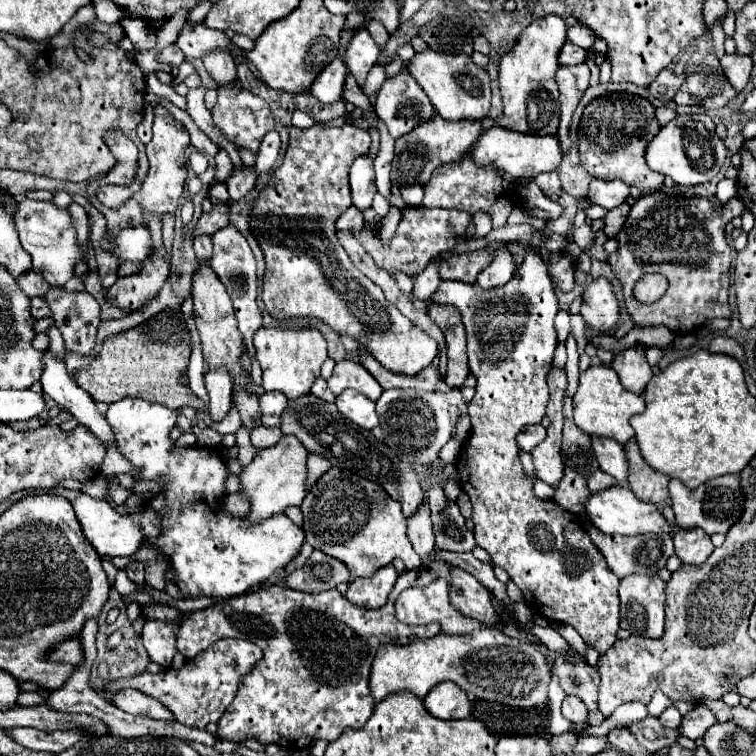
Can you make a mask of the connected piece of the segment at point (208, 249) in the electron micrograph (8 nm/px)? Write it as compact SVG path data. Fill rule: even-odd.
M198 235L194 239L194 251L200 265L206 265L212 259L212 239L208 235Z

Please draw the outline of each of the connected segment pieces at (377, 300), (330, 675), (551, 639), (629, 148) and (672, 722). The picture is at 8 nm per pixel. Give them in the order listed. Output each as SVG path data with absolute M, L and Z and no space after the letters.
M314 123L310 129L290 127L290 145L286 157L282 165L270 175L264 191L260 191L258 197L252 201L252 211L248 219L250 231L258 239L266 261L262 301L268 313L282 323L284 319L292 317L318 317L336 333L350 335L360 345L366 345L376 361L380 361L392 373L416 375L418 371L426 369L436 357L436 341L384 299L382 289L352 265L336 237L334 223L352 205L348 169L358 155L368 153L368 147L368 131L362 131L352 123L344 123L342 127L330 127L322 123Z
M418 567L412 571L404 571L384 607L364 609L346 601L346 597L338 589L322 591L322 593L302 593L288 589L284 585L262 587L256 591L242 593L240 597L222 599L220 603L194 611L192 615L182 615L178 623L164 621L146 621L142 629L142 641L150 655L150 659L162 667L172 665L172 657L180 651L186 659L194 657L202 649L210 647L218 639L224 637L240 637L264 651L262 661L257 663L242 681L236 699L232 701L226 713L218 721L216 737L222 741L242 741L246 737L256 737L262 745L276 743L288 749L308 749L314 741L336 741L346 729L360 729L374 711L374 699L370 691L370 671L372 661L380 645L408 645L418 639L436 637L440 633L440 625L436 621L432 625L404 625L396 619L394 603L398 595L408 587L426 587L436 577L430 567Z
M532 625L532 629L534 629L534 633L540 637L540 641L542 641L544 645L548 645L550 649L560 649L560 651L570 649L568 641L566 641L558 631L554 631L552 627L536 627L536 625Z
M612 93L608 97L594 99L580 121L580 161L584 169L596 179L620 179L630 187L636 187L644 193L658 191L662 187L664 175L652 171L646 165L644 153L646 145L656 137L660 125L654 117L654 107L642 97L630 93Z
M670 707L670 709L666 709L666 711L660 715L660 721L662 721L664 727L672 727L672 729L676 729L676 727L680 727L682 715L678 713L678 709Z

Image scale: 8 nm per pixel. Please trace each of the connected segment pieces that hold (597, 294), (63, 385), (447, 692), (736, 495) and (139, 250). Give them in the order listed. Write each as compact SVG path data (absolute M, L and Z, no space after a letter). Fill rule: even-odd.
M598 277L586 285L582 293L580 315L584 317L586 325L600 333L608 333L618 325L618 301L608 279Z
M48 349L44 351L44 363L46 363L46 367L44 367L44 373L40 379L44 393L50 395L64 409L68 409L78 419L78 423L82 423L94 435L98 435L106 447L114 445L114 433L112 433L106 417L102 417L98 413L92 397L68 377L66 365L62 361L54 359Z
M450 681L432 687L428 697L422 699L426 711L436 719L466 719L470 715L470 701L466 693Z
M722 475L702 483L696 489L688 489L680 479L670 479L670 497L672 509L676 513L676 523L682 529L702 527L706 533L726 533L732 523L736 523L744 511L744 493L738 475Z
M142 225L140 229L124 229L114 239L108 233L104 233L100 247L104 251L108 251L110 255L118 257L118 265L122 265L126 261L142 263L150 255L152 237L150 237L148 227Z

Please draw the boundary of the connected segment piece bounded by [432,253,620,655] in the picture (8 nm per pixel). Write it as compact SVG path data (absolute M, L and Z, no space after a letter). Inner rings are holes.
M528 253L518 273L504 287L484 291L478 285L442 281L438 291L432 295L432 301L458 307L464 327L468 329L468 365L470 373L476 377L476 395L468 403L472 433L462 447L456 467L460 483L470 485L462 489L472 501L476 545L488 551L494 565L508 571L510 579L524 593L524 599L530 607L538 609L552 621L572 625L588 647L594 647L600 655L604 655L616 641L620 617L620 579L608 569L604 555L592 545L588 533L584 533L584 527L576 517L572 517L572 513L560 509L556 501L544 501L534 495L536 475L528 475L518 459L516 435L522 427L540 423L546 415L546 405L550 399L546 375L552 367L554 349L558 345L554 329L558 299L552 281L548 281L546 265L538 253Z

